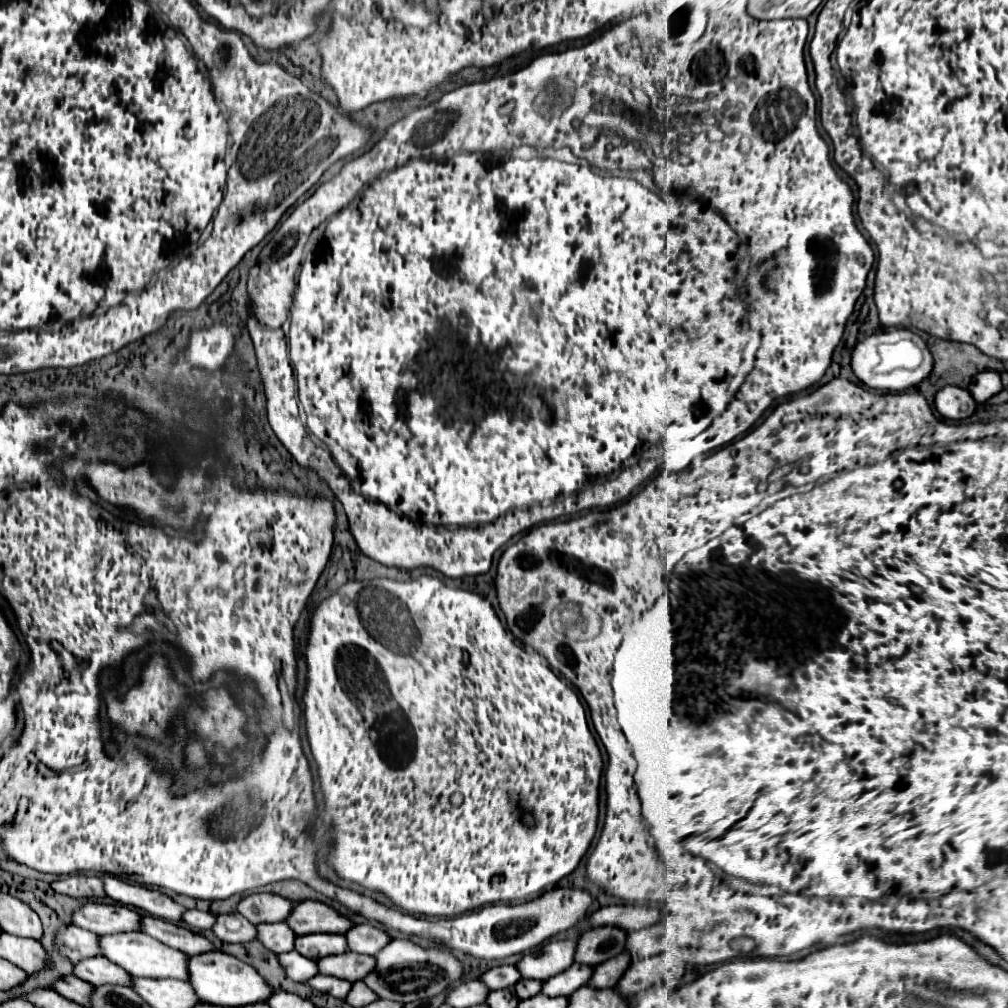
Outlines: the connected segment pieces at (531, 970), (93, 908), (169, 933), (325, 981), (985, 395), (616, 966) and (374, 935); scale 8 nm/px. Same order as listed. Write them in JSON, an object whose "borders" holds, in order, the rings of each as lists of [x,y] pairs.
{"borders":[[[[549,940],[539,948],[539,952],[527,952],[515,966],[521,978],[547,980],[573,964],[575,940]]],[[[83,902],[73,910],[73,924],[93,934],[117,934],[139,930],[139,914],[121,904]]],[[[153,916],[141,918],[141,932],[157,938],[159,942],[163,942],[175,950],[181,950],[187,956],[215,950],[213,944],[207,938],[203,938],[201,934],[195,934],[183,926],[175,926],[175,924],[165,922],[165,920],[157,920]]],[[[321,974],[309,978],[307,984],[317,992],[325,992],[325,994],[331,994],[335,998],[345,998],[347,992],[351,990],[351,982],[335,978],[335,976],[321,976]]],[[[979,372],[971,384],[967,386],[969,394],[973,394],[973,400],[987,402],[991,396],[995,396],[1001,390],[1001,378],[997,372]]],[[[619,954],[609,958],[609,962],[601,962],[601,966],[593,968],[593,978],[589,978],[587,986],[601,990],[601,988],[613,988],[617,984],[617,980],[623,976],[623,972],[627,970],[631,962],[629,954]]],[[[361,924],[361,926],[353,926],[351,930],[345,932],[345,938],[347,938],[347,948],[351,952],[357,952],[357,954],[377,954],[377,950],[381,950],[391,938],[369,926],[369,924]]]]}

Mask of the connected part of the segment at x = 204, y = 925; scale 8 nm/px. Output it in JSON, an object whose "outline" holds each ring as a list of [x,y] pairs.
{"outline":[[[187,910],[181,918],[181,922],[191,930],[207,930],[213,926],[213,920],[215,920],[215,914],[201,912],[201,910]]]}

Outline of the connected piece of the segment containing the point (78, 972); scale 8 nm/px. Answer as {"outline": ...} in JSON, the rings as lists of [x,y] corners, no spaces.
{"outline":[[[103,956],[85,958],[77,964],[73,964],[73,976],[81,978],[85,982],[91,982],[93,986],[101,986],[101,984],[129,986],[129,978],[131,978],[123,968],[105,960]]]}

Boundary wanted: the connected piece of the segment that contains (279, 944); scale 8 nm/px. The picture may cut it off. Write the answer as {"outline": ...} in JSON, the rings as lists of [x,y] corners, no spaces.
{"outline":[[[281,922],[281,924],[259,924],[257,926],[257,940],[271,952],[281,954],[293,948],[295,934],[293,930]]]}

